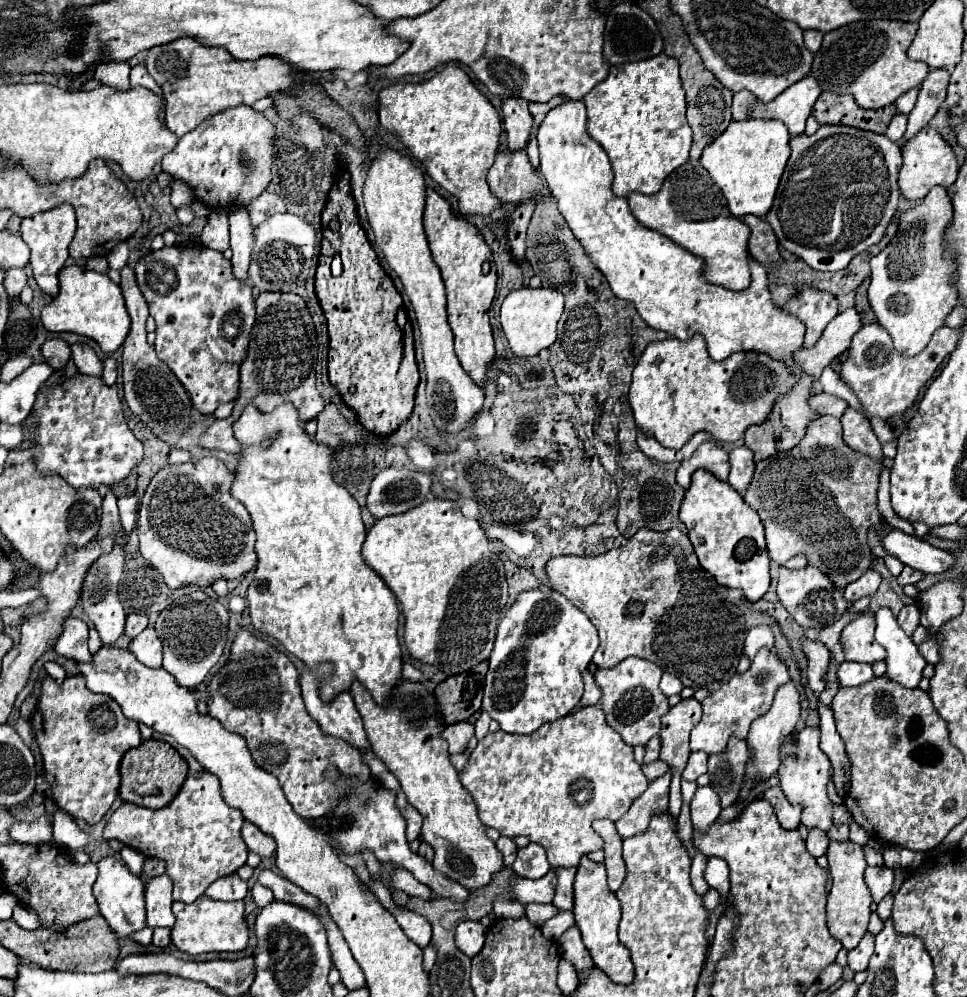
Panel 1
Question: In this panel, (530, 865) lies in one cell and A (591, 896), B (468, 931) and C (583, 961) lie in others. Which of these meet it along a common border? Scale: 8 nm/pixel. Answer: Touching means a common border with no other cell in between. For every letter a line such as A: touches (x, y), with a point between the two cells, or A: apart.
A: apart
B: apart
C: apart

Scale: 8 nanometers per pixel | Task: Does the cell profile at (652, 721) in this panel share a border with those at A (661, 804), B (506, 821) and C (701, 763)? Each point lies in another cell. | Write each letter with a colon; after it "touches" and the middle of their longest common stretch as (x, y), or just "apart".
A: apart
B: touches (613, 727)
C: apart

